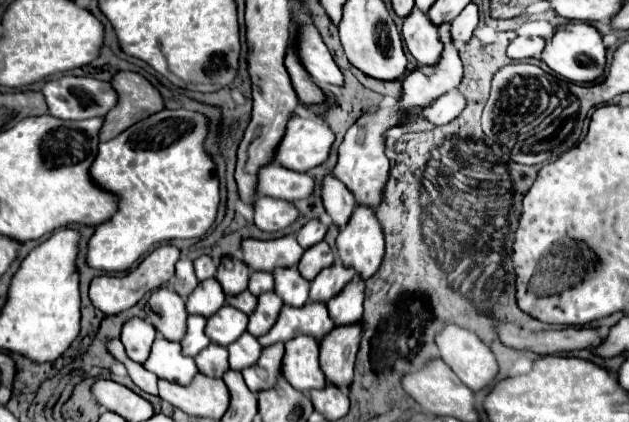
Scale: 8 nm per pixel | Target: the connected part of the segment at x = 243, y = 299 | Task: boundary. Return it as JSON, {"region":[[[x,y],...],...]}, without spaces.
{"region":[[[243,291],[243,293],[235,295],[235,297],[227,297],[227,303],[237,307],[239,311],[251,315],[255,311],[255,307],[257,307],[257,297],[251,295],[251,291]]]}

